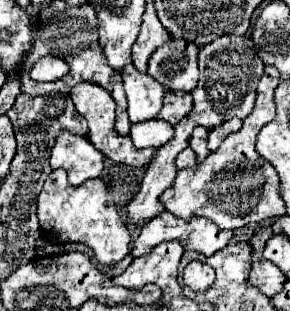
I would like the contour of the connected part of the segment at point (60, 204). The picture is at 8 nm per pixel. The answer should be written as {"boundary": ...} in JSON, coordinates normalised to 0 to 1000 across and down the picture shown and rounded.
{"boundary":[[[197,543],[155,582],[134,621],[128,691],[141,717],[141,749],[176,781],[286,781],[321,801],[328,833],[348,852],[410,846],[445,814],[452,756],[428,707],[403,682],[390,633],[348,569],[286,582],[279,595],[245,595],[231,556]]]}

